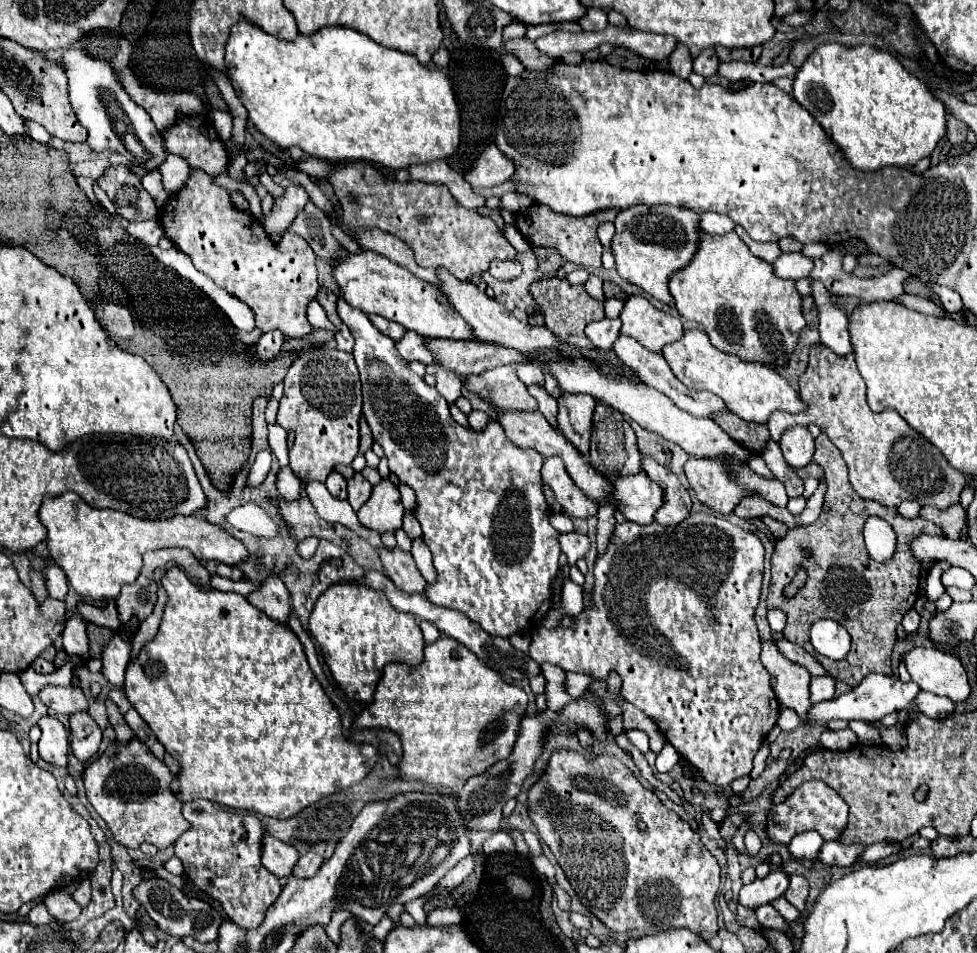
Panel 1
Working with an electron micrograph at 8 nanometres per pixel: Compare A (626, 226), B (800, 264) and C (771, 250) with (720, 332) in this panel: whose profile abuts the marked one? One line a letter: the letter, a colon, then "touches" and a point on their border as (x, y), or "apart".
A: touches (681, 268)
B: touches (779, 276)
C: touches (750, 250)

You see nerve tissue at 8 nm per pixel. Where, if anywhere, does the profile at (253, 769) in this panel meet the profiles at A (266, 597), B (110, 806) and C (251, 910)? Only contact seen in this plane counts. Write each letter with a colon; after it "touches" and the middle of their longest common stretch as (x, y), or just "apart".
A: touches (264, 613)
B: touches (174, 792)
C: touches (201, 798)

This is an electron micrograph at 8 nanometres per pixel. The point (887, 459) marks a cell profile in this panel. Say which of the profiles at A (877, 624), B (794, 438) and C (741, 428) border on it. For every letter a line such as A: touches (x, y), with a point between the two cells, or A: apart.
A: touches (848, 477)
B: touches (790, 427)
C: touches (768, 430)

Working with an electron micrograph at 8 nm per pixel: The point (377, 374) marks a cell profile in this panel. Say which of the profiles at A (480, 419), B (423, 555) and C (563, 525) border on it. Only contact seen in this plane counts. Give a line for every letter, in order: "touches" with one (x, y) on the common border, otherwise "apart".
A: touches (478, 430)
B: touches (431, 559)
C: touches (552, 525)

